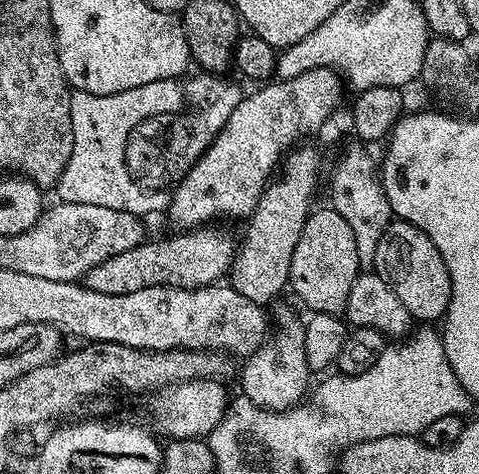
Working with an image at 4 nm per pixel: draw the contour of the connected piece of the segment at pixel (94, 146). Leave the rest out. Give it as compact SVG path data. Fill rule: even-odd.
M176 79L142 83L140 89L118 91L114 95L73 92L70 123L74 127L74 151L70 155L70 163L66 163L66 171L62 171L60 180L54 186L57 198L60 201L90 203L94 207L114 207L114 211L137 215L163 214L168 207L169 194L149 191L134 179L125 162L127 139L144 119L150 119L156 113L179 114L185 105L184 90Z

